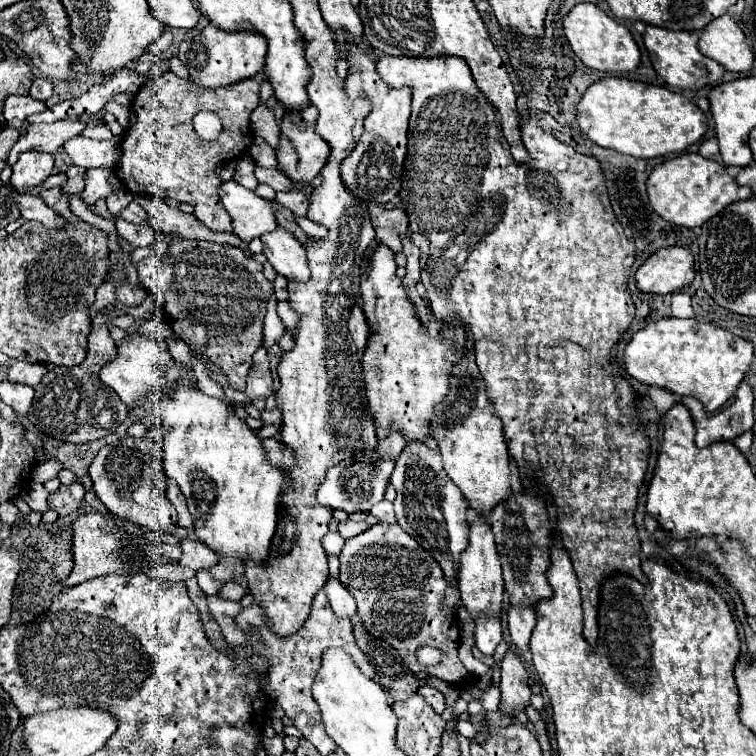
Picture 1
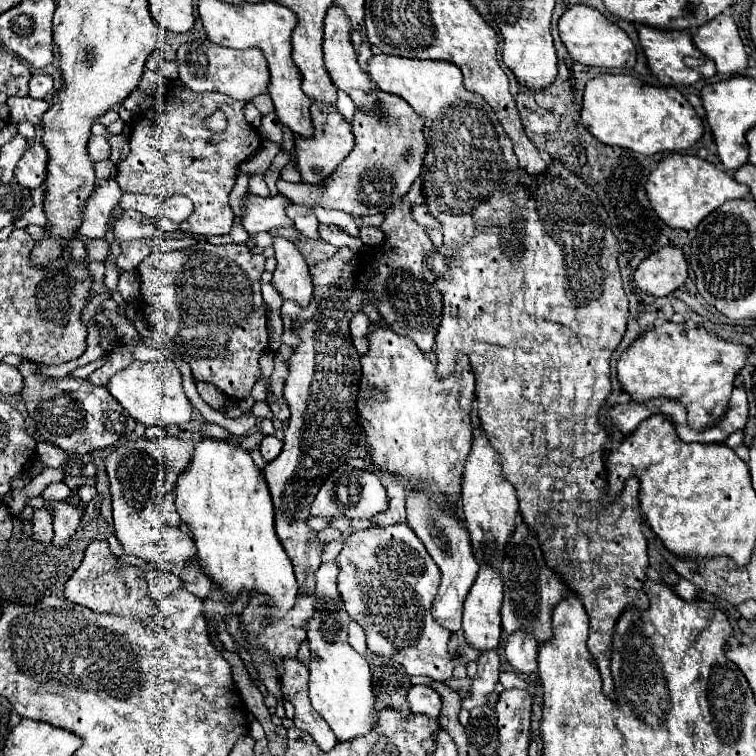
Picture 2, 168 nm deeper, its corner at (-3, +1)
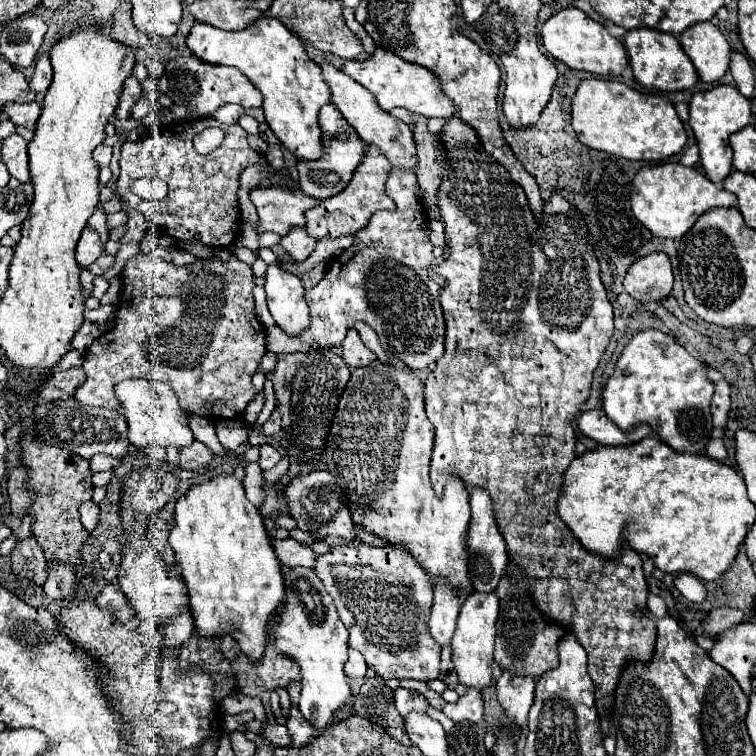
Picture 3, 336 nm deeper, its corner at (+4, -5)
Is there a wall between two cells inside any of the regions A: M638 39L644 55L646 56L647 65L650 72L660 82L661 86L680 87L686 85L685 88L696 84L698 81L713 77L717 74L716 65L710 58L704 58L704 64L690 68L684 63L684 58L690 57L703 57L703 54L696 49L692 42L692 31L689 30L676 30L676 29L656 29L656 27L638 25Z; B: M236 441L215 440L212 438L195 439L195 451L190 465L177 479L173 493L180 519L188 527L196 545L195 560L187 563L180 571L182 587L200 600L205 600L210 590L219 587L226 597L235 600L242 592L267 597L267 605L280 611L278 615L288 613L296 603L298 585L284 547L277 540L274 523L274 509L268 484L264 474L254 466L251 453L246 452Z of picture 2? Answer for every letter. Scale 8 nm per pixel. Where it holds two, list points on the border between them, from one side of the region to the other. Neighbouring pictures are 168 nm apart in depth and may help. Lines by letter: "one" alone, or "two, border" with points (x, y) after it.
A: one
B: two, border (195, 560), (203, 572), (213, 585)

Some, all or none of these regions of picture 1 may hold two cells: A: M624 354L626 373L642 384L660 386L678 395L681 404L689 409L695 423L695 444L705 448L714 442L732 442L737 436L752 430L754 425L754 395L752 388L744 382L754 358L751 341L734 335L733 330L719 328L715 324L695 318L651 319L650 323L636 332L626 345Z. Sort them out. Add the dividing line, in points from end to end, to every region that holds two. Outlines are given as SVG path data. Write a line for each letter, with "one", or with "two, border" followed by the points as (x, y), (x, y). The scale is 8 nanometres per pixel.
A: two, border (743, 381), (738, 384), (731, 398), (716, 412), (707, 411), (695, 397), (679, 398)

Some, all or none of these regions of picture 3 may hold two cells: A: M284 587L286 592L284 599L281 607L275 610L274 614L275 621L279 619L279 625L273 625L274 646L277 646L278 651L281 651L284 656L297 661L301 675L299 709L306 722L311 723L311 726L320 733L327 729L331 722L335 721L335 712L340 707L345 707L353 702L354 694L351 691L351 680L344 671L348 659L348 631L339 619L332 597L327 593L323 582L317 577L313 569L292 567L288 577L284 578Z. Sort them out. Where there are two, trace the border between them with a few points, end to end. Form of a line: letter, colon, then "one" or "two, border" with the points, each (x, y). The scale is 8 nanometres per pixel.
A: one

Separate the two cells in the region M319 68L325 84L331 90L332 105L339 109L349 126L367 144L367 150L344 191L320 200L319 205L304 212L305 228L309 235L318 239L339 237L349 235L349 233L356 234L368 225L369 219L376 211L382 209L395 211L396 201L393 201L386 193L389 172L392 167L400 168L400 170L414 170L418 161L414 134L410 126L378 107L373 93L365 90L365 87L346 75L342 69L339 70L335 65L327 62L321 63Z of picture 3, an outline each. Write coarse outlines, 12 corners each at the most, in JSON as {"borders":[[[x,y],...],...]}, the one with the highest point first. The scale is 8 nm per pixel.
{"borders":[[[327,62],[332,105],[392,167],[414,170],[412,128]],[[367,144],[344,191],[304,212],[309,235],[356,234],[386,193],[390,161]]]}

